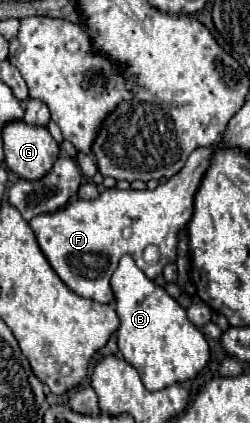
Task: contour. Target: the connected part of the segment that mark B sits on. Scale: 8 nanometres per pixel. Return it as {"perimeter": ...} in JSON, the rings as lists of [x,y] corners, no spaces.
{"perimeter":[[[130,255],[120,259],[120,265],[112,275],[112,289],[120,317],[118,349],[122,351],[126,363],[140,373],[148,391],[160,391],[174,383],[194,379],[206,367],[210,361],[206,337],[194,323],[188,321],[186,311],[136,267]]]}

